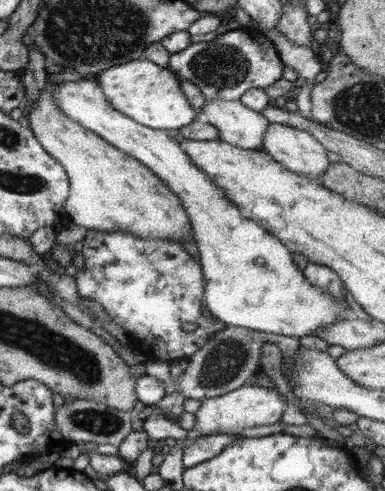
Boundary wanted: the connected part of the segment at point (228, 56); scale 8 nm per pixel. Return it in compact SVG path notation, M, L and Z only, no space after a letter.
M252 27L231 29L211 41L191 43L185 50L173 53L170 56L167 68L173 71L173 74L176 74L178 78L188 80L197 86L206 100L215 100L218 98L219 90L232 86L233 100L240 100L246 90L253 88L264 89L271 86L271 84L282 78L283 74L283 62L274 42L265 36L262 31Z

